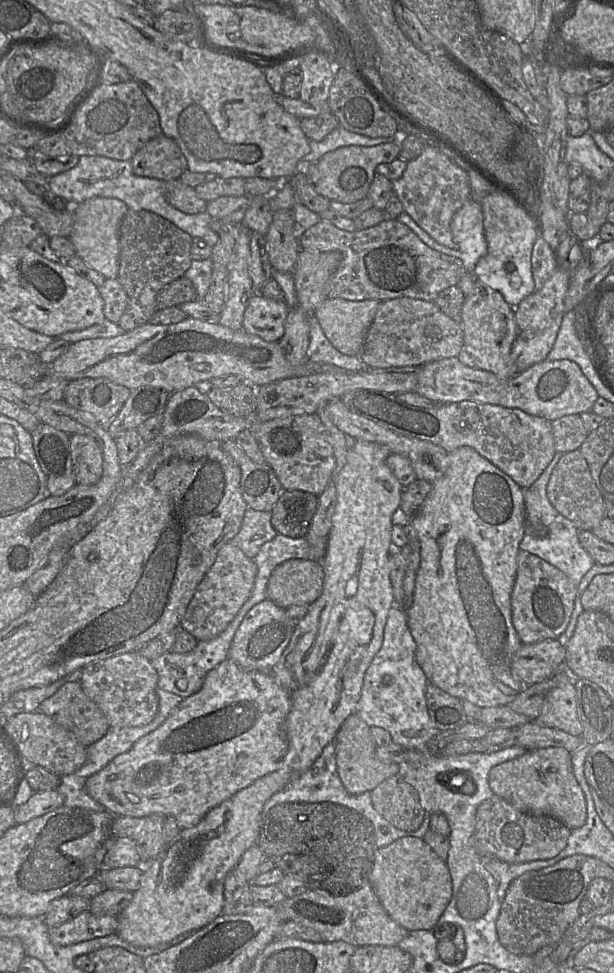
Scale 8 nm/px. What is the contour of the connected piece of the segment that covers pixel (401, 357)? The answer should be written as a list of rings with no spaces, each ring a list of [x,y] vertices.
[[[401,297],[380,302],[359,356],[368,368],[422,366],[457,357],[463,342],[461,324],[445,315],[433,301]]]

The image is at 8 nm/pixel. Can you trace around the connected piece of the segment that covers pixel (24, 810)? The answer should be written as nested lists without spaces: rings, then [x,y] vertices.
[[[57,789],[34,792],[26,803],[15,807],[15,822],[16,824],[29,822],[63,805],[63,795]]]

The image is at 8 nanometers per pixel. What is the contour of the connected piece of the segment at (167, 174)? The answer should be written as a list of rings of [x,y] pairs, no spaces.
[[[163,133],[149,140],[131,160],[135,175],[163,181],[180,179],[188,169],[177,142]]]

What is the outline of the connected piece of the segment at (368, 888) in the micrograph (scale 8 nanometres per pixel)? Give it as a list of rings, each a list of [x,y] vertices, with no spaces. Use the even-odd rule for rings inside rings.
[[[369,881],[346,895],[308,890],[300,895],[285,898],[276,907],[283,922],[292,920],[312,928],[320,934],[323,942],[343,941],[356,947],[397,946],[410,933],[389,916]]]

